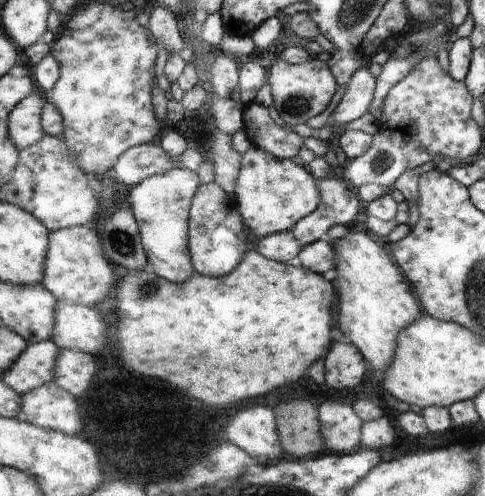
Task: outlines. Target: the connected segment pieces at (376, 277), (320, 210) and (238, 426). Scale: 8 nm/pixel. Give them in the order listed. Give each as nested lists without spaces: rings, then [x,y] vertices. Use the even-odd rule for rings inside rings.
[[[349,231],[333,245],[338,274],[333,284],[338,288],[336,311],[339,329],[347,342],[362,350],[362,356],[373,370],[386,372],[395,359],[401,332],[420,320],[418,300],[388,254],[368,234]]]
[[[332,174],[318,181],[321,204],[312,215],[302,219],[292,232],[306,246],[325,238],[332,226],[351,228],[356,215],[362,212],[362,202],[349,184]]]
[[[268,406],[242,408],[230,424],[230,441],[257,459],[274,459],[284,450],[276,434],[275,417]]]

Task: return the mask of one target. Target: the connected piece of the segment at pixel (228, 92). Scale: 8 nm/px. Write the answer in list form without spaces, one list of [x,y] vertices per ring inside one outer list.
[[[224,52],[218,53],[218,60],[211,63],[209,78],[215,95],[237,96],[241,80],[241,61]]]

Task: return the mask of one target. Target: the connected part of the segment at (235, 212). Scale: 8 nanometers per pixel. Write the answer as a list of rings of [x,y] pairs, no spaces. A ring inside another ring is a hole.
[[[218,182],[203,184],[195,197],[191,212],[191,250],[197,273],[210,277],[224,277],[241,267],[245,258],[246,232],[242,214],[235,200]]]

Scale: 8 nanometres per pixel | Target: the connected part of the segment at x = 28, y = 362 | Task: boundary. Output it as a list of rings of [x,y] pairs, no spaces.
[[[54,340],[32,344],[3,381],[22,396],[58,381],[58,360],[62,349]]]

